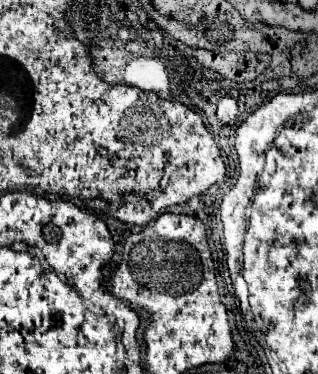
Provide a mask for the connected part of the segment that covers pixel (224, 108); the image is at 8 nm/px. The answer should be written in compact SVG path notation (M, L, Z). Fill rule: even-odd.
M224 96L222 100L220 100L220 104L218 104L218 120L222 122L222 124L230 124L230 122L234 122L236 120L236 112L238 112L238 104L236 104L236 100L232 98L232 96Z

